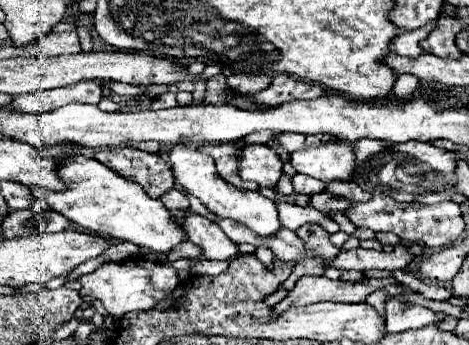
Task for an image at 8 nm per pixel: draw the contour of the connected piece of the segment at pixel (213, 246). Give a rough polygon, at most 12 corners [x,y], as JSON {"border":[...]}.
{"border":[[187,211],[183,231],[205,249],[207,259],[225,261],[237,245],[217,223]]}

